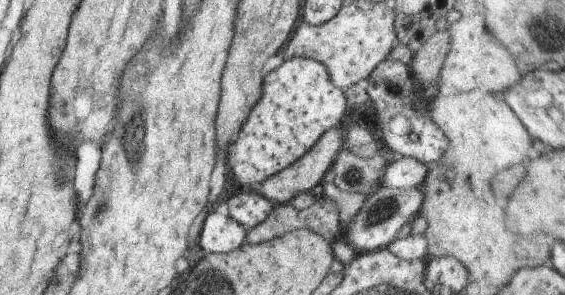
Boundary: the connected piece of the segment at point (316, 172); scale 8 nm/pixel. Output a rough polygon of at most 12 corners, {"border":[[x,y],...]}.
{"border":[[332,126],[296,162],[249,189],[272,206],[321,184],[344,132]]}

